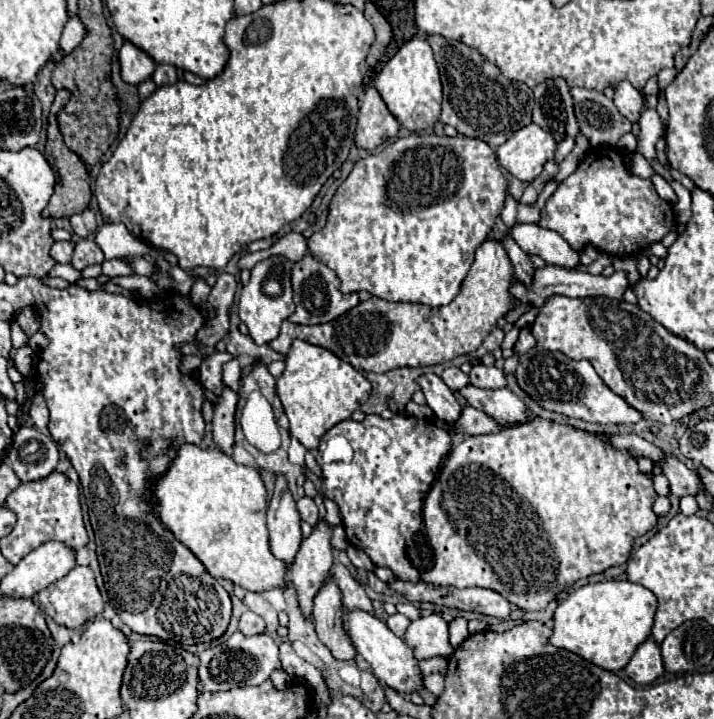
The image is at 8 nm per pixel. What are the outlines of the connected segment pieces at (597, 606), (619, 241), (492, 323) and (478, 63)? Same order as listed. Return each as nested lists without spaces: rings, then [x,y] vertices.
[[[620,579],[588,583],[572,591],[558,605],[550,643],[576,653],[606,671],[620,671],[626,667],[636,647],[650,637],[656,607],[656,595],[638,583]]]
[[[594,147],[588,157],[552,193],[542,209],[540,227],[562,235],[572,249],[594,245],[616,257],[636,257],[650,243],[676,231],[676,215],[668,201],[660,199],[650,179],[634,175],[620,149]]]
[[[486,239],[476,249],[476,259],[462,283],[460,293],[452,303],[444,307],[428,307],[422,303],[394,303],[380,297],[370,297],[358,303],[348,313],[324,325],[296,325],[284,321],[280,335],[268,345],[286,355],[294,339],[320,345],[340,359],[348,361],[358,371],[384,373],[394,367],[428,367],[446,363],[454,357],[476,351],[488,333],[496,327],[496,321],[510,309],[512,295],[510,285],[514,279],[514,267],[500,241]]]
[[[428,35],[426,41],[434,49],[434,59],[442,75],[442,123],[456,127],[456,131],[464,133],[466,137],[486,141],[490,147],[502,145],[518,129],[532,123],[534,95],[530,87],[516,83],[516,89],[512,89],[514,83],[506,79],[494,63],[488,63],[476,49],[460,41],[450,41],[442,35]]]

